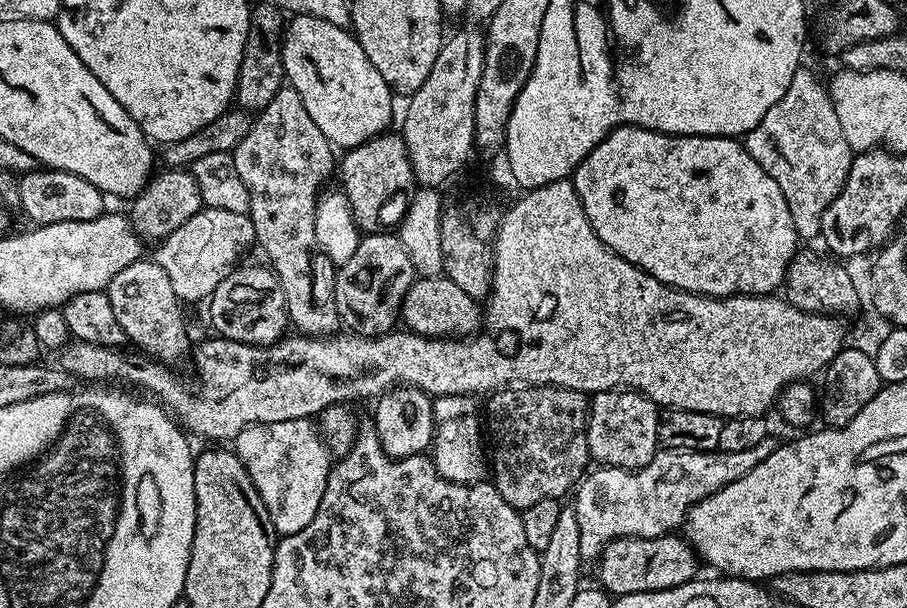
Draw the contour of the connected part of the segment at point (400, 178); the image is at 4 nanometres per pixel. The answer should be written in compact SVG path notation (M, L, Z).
M385 130L379 136L362 142L356 148L349 148L343 153L344 156L338 160L338 176L340 172L340 184L344 197L350 202L350 210L354 214L354 222L361 233L371 234L381 230L392 230L400 224L407 214L411 204L411 198L418 185L416 175L412 173L412 163L406 150L406 142L403 135Z

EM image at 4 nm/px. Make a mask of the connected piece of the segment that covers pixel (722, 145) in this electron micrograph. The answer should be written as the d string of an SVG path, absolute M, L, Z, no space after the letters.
M623 124L621 128L612 129L603 142L590 150L587 158L576 168L571 181L582 202L586 218L602 243L626 262L658 278L658 282L668 285L669 288L679 288L681 292L694 292L717 298L775 293L785 283L788 264L798 251L798 237L788 199L782 194L778 182L774 182L774 178L770 178L770 174L766 174L766 170L762 170L758 162L754 162L754 158L739 139L730 136L670 136L667 132L651 132L649 128L637 128L635 124Z

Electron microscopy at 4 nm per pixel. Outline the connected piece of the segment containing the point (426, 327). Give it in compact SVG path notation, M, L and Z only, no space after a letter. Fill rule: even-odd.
M439 274L436 276L420 276L413 279L410 290L406 290L404 301L400 303L398 313L403 327L410 332L417 332L420 336L429 338L468 338L481 327L482 308L479 308L477 297L466 294L459 286L454 286L454 282L447 276Z

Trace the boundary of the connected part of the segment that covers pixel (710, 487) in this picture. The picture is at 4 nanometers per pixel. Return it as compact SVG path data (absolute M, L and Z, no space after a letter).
M771 439L758 442L758 446L750 446L750 450L734 450L733 452L680 452L676 448L664 448L657 451L656 456L645 468L610 468L596 466L581 479L575 489L574 507L582 530L588 528L604 528L605 541L635 538L637 540L653 540L656 536L669 535L679 529L685 516L698 502L726 486L730 482L738 482L742 474L750 474L762 458L770 458L774 444Z

